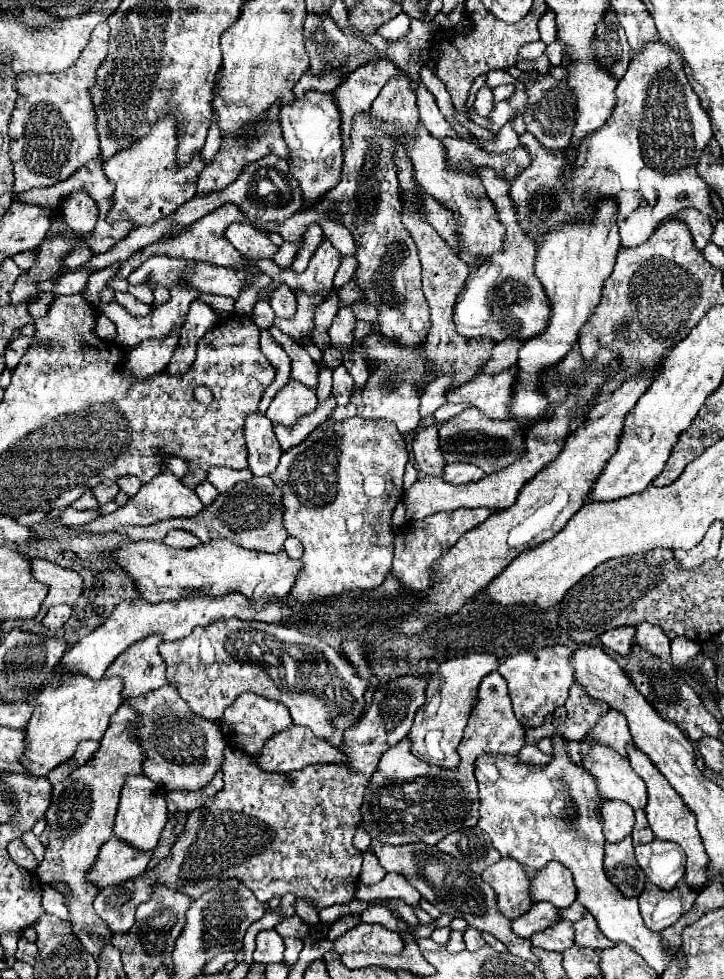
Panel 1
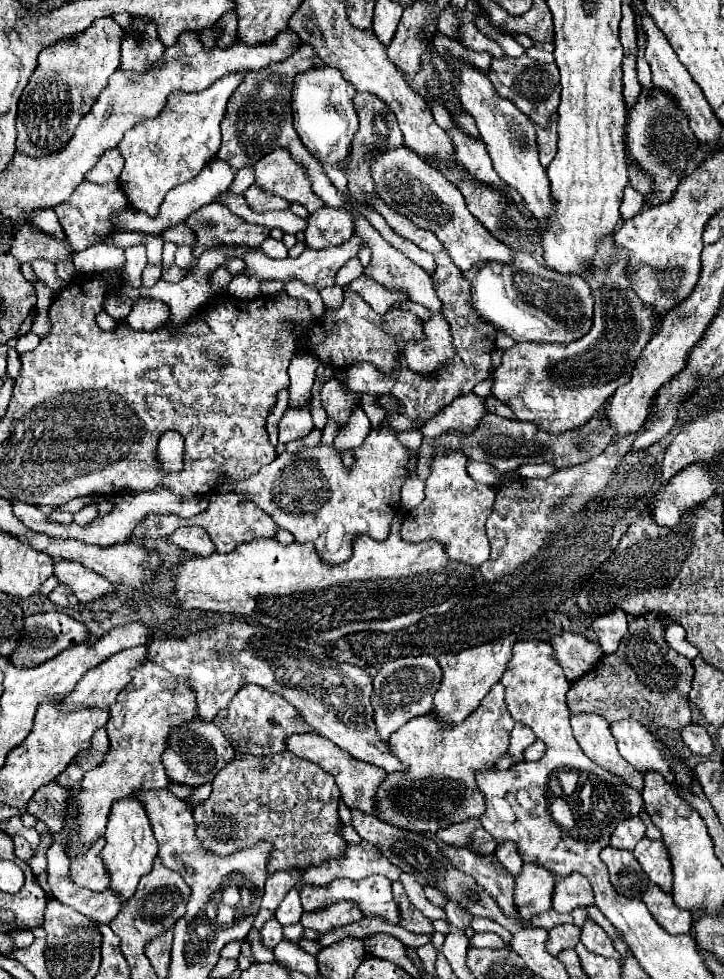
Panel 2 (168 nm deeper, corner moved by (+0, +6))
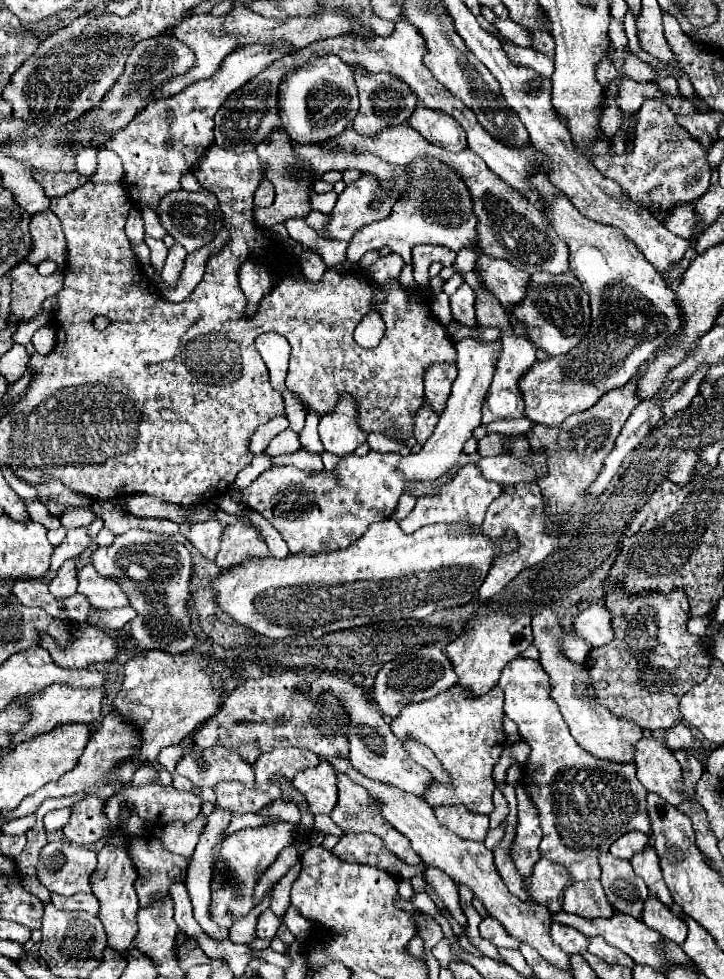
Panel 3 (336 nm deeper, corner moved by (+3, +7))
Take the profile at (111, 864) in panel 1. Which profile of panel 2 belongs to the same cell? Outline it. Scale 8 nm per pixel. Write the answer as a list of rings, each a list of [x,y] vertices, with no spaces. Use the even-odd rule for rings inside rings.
[[[97,839],[83,857],[71,859],[71,879],[91,891],[109,889],[109,877],[105,875],[105,865],[101,863],[101,849],[105,841]]]

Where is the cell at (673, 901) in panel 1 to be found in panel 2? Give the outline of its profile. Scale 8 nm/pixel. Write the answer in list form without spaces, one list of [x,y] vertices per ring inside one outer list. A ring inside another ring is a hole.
[[[651,883],[641,899],[647,905],[647,909],[651,911],[653,919],[657,919],[657,923],[667,933],[679,935],[679,933],[687,933],[691,929],[691,923],[693,923],[691,911],[677,907],[673,903],[673,895],[661,891],[661,887]]]

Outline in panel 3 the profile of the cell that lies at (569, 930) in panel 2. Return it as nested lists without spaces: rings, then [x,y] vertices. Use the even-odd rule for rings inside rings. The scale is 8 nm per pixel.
[[[558,922],[552,924],[552,940],[568,954],[582,954],[590,942],[590,938],[586,938],[582,932]]]

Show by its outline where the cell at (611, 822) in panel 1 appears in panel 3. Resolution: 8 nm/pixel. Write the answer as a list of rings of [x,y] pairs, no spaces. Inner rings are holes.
[[[628,832],[624,834],[622,838],[618,838],[612,846],[610,846],[610,854],[616,856],[616,858],[622,858],[622,860],[630,860],[632,854],[636,852],[642,852],[648,844],[648,836],[642,834],[642,832]]]

